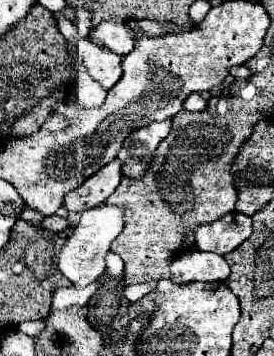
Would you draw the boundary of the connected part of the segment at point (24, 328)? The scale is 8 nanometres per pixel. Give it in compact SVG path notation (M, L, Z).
M38 318L38 320L30 320L30 322L22 322L22 326L18 330L32 336L32 338L36 338L42 332L44 326L46 326L46 318Z

